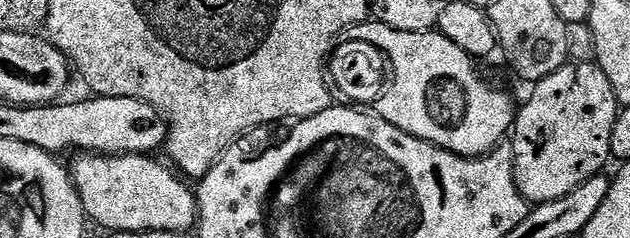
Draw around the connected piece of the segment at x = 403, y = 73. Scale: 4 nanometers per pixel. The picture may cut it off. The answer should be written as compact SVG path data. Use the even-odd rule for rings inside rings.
M368 21L345 29L342 38L371 40L388 51L390 87L378 108L380 117L397 125L397 129L468 157L485 155L508 138L517 114L516 104L511 104L505 92L482 83L475 72L476 60L439 30L398 32L389 25Z

